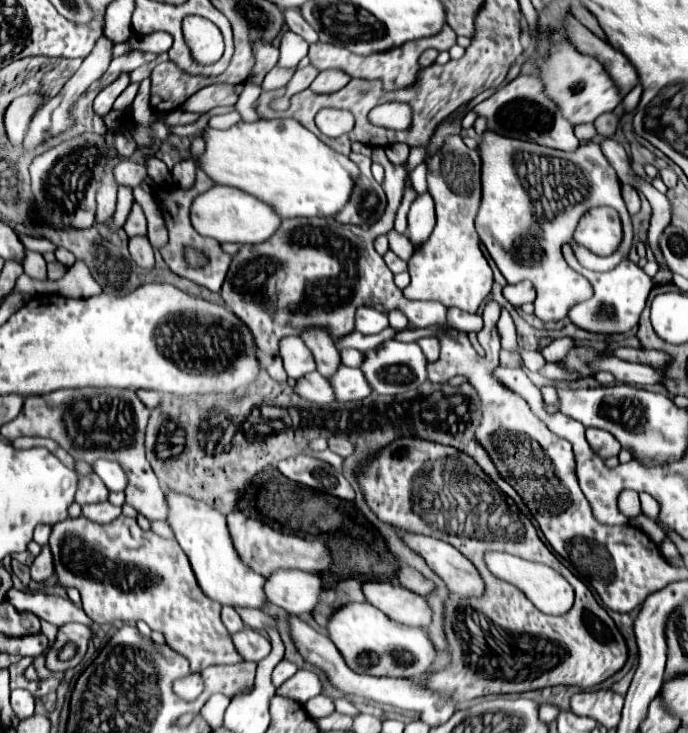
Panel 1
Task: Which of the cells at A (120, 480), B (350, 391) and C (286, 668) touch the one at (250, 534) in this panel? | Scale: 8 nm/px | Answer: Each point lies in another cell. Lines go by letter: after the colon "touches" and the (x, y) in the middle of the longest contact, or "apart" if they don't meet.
A: apart
B: apart
C: apart

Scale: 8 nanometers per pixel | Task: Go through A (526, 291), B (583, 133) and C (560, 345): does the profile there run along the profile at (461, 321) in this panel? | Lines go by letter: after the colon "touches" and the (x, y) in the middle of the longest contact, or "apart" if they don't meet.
A: apart
B: apart
C: apart

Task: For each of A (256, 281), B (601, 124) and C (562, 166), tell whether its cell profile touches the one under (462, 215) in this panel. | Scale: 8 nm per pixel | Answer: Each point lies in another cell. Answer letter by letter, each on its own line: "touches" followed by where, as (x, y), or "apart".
A: touches (423, 300)
B: apart
C: touches (481, 197)

